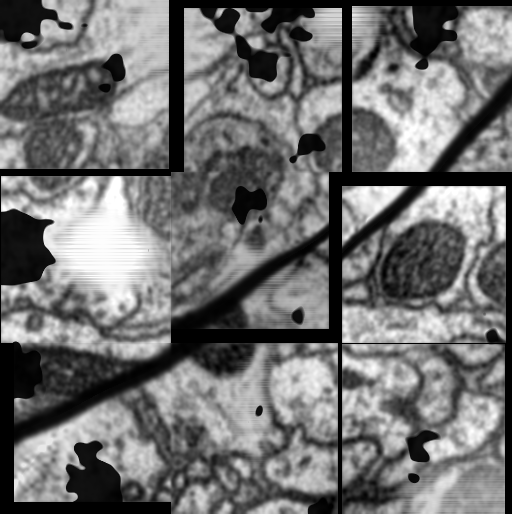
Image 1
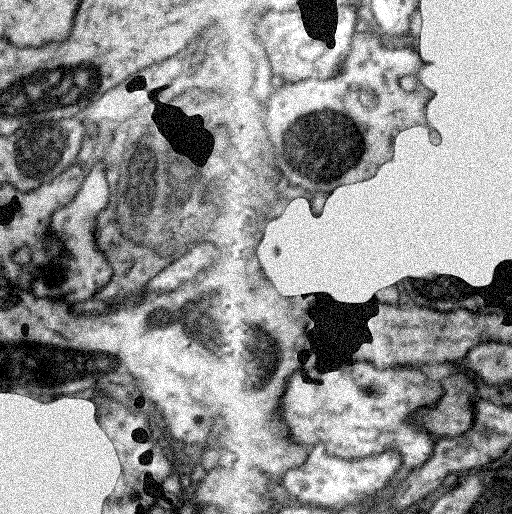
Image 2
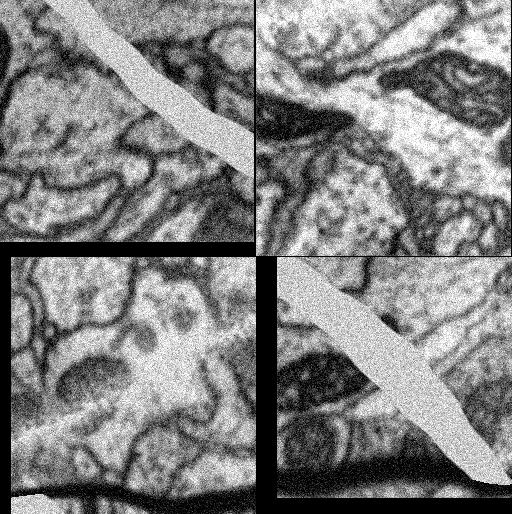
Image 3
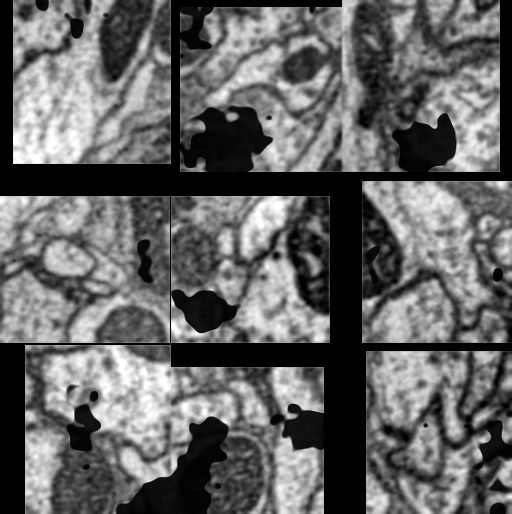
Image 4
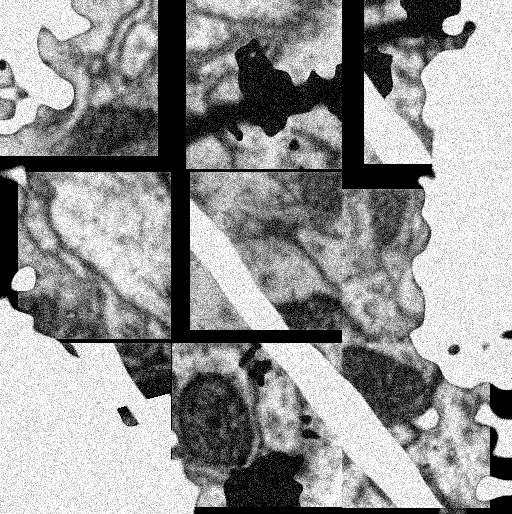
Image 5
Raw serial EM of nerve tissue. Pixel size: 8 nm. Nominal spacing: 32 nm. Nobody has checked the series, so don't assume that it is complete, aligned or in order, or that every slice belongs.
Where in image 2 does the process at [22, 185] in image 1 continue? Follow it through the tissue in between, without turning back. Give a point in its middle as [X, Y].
[37, 153]

